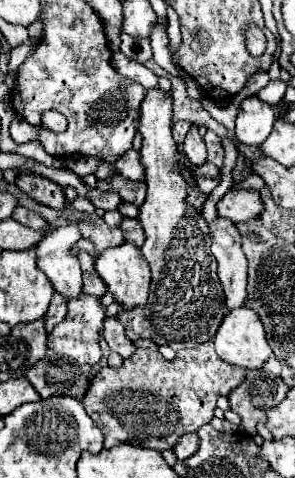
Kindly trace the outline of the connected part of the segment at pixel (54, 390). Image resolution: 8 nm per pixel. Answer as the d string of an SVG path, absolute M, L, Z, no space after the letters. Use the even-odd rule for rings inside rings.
M80 295L68 303L68 315L62 323L54 327L48 337L48 351L46 357L40 359L28 373L28 381L40 393L42 399L52 395L74 395L82 399L88 387L88 375L94 363L100 359L100 345L98 345L98 331L104 323L104 307L100 305L100 297Z

